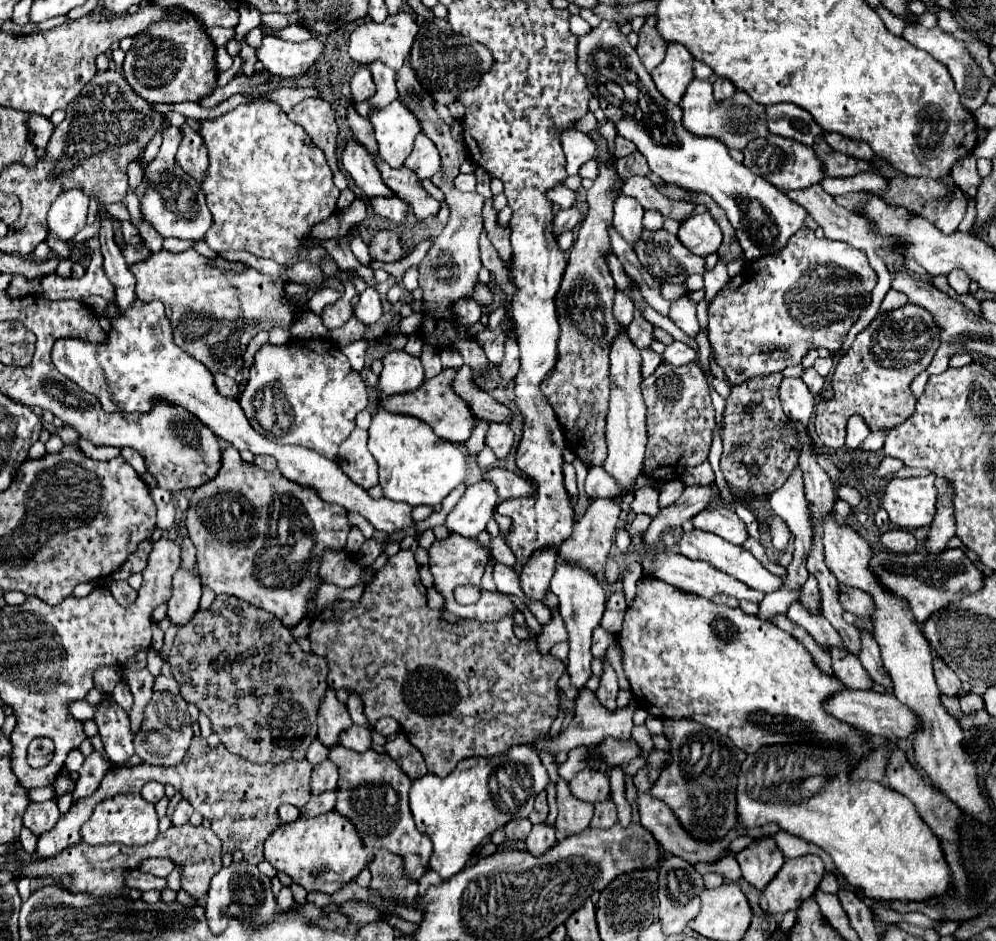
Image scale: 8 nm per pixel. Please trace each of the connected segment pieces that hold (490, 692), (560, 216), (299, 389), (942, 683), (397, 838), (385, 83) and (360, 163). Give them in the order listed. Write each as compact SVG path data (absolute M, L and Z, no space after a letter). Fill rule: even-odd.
M401 549L389 557L377 575L365 585L357 603L331 603L311 623L311 649L329 661L329 685L347 687L359 693L365 703L365 717L371 727L381 717L399 721L409 741L423 753L429 773L447 777L465 757L493 757L513 745L531 745L549 733L559 713L557 679L567 671L565 663L541 655L535 639L519 641L513 635L513 619L497 623L477 623L469 619L453 621L445 609L429 609L425 587L419 581L417 561L411 549Z
M571 207L571 209L561 209L555 213L555 231L557 235L563 233L565 229L573 229L575 225L579 225L583 221L583 211L577 209L577 207Z
M329 337L305 341L305 349L295 341L283 345L263 343L255 353L247 387L239 399L239 405L255 431L271 435L271 439L281 445L303 445L319 455L325 455L327 459L337 459L339 445L355 429L355 415L363 411L367 403L367 387L363 377L349 365L349 359Z
M937 655L933 657L933 671L935 671L935 679L939 689L945 695L957 695L961 689L961 681L957 679L957 675L953 671L949 671L949 667L943 663L943 659L939 659Z
M335 745L329 751L329 759L339 769L339 795L335 809L353 821L359 831L359 837L371 853L383 847L391 853L401 855L405 863L405 873L411 879L419 879L427 871L431 843L425 833L417 831L413 817L409 815L411 779L387 753L377 753L373 749L357 753L353 749Z
M371 63L371 73L373 73L373 81L377 85L377 93L367 101L357 103L357 113L365 119L369 119L373 111L387 107L391 101L395 101L399 97L393 69L385 67L383 63Z
M349 141L343 155L343 169L353 177L355 185L367 195L367 197L395 197L393 191L383 183L373 159L369 159L369 153L365 147L361 147L357 141Z

